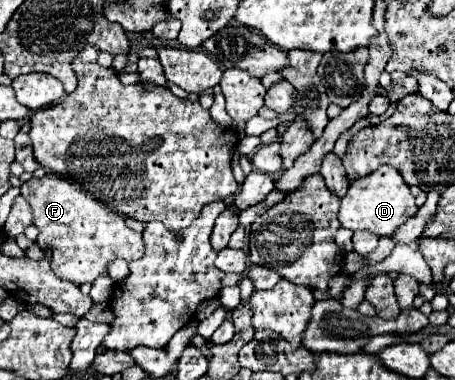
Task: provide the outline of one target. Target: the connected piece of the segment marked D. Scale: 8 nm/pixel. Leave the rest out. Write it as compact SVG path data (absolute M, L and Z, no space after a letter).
M380 166L368 176L350 182L350 188L340 204L338 220L348 230L368 230L376 236L392 236L416 212L418 206L414 204L414 196L398 170L394 170L392 166Z

